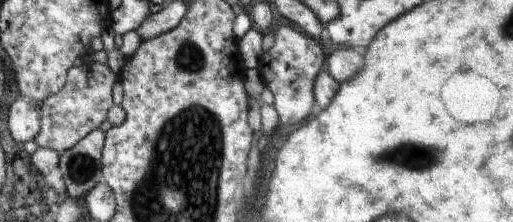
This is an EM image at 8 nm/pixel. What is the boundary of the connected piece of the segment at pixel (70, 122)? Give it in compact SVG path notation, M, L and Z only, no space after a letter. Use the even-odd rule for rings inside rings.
M87 59L69 68L65 86L40 104L40 130L34 138L35 144L41 148L62 152L75 146L92 130L99 128L114 104L112 88L117 80L118 76L109 66Z

